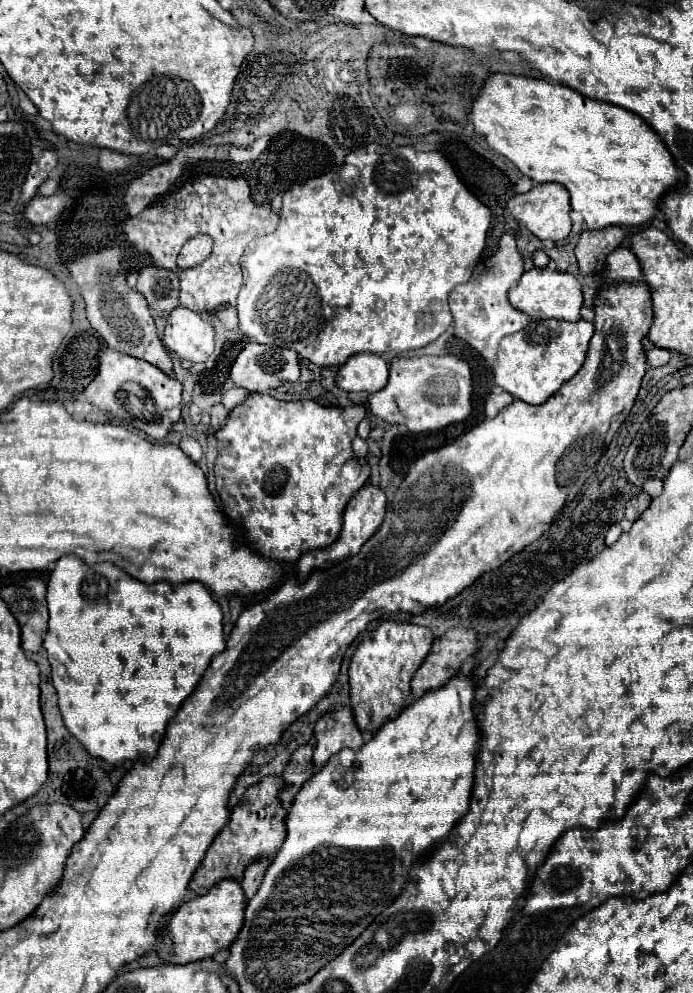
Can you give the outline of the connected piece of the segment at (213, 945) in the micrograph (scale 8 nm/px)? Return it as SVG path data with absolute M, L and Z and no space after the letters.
M222 879L206 895L200 895L182 903L168 921L166 935L170 937L170 945L166 945L166 949L164 947L158 949L160 959L168 963L176 963L176 965L186 965L186 963L212 957L220 949L230 947L244 921L242 917L244 907L246 907L244 903L246 899L244 899L240 883L232 879Z

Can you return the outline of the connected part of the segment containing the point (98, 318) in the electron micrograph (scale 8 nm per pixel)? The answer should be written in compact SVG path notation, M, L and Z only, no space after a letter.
M106 247L106 249L94 251L94 253L80 255L80 257L76 257L76 261L68 263L72 279L78 285L80 295L86 303L88 321L90 321L92 329L96 329L100 333L100 337L108 343L110 349L128 353L142 361L148 361L148 363L156 365L160 371L164 371L166 375L170 375L172 359L156 333L154 319L152 319L150 309L144 303L142 295L126 285L126 277L122 273L120 259L122 259L122 251L118 247Z

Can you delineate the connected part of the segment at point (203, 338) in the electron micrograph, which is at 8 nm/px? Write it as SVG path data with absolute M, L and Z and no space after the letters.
M176 307L166 319L164 345L180 359L202 363L214 351L214 327L202 315Z

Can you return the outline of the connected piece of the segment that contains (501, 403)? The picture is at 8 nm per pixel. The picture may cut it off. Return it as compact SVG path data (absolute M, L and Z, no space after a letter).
M494 391L486 397L486 405L484 405L484 413L486 417L496 417L504 407L508 407L512 403L512 395L508 395L506 391Z

